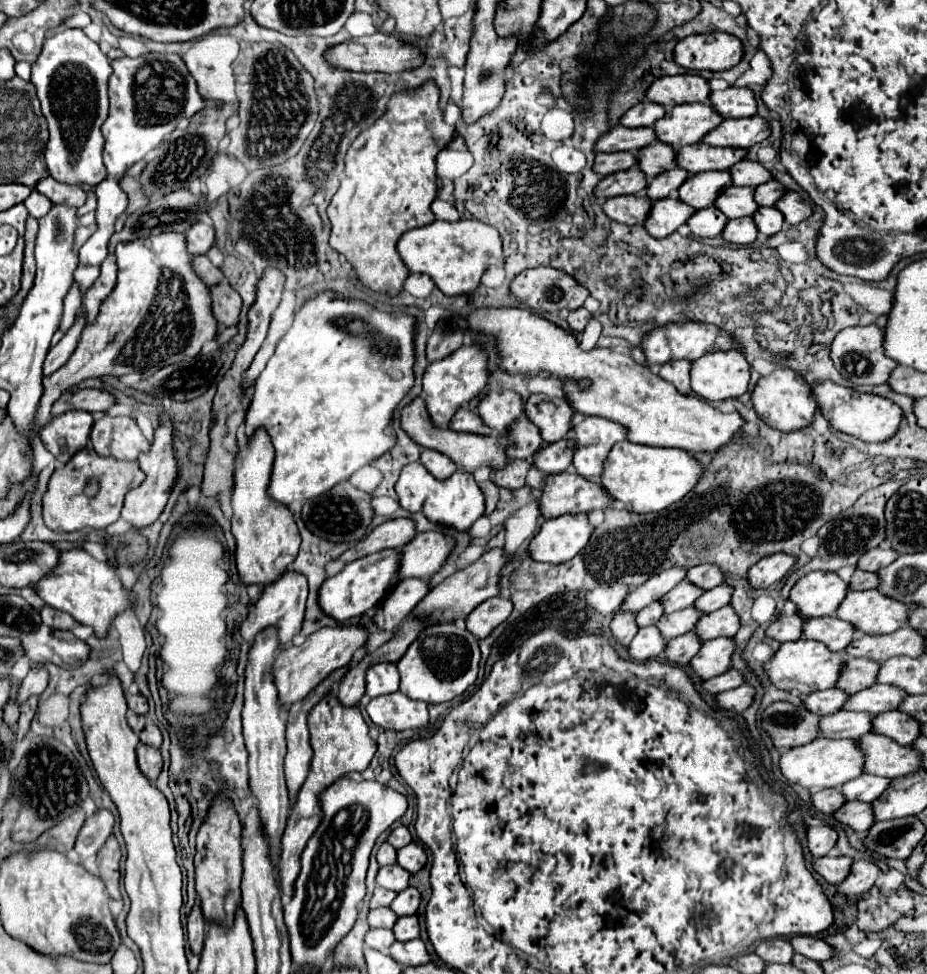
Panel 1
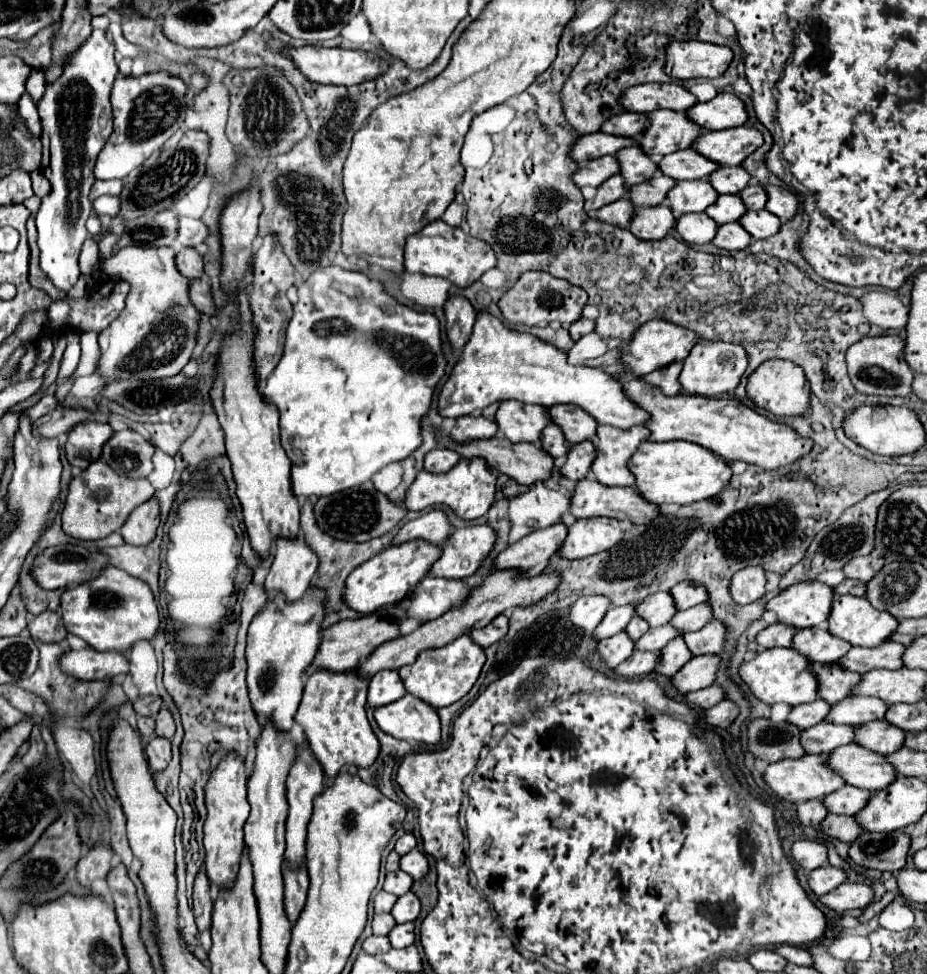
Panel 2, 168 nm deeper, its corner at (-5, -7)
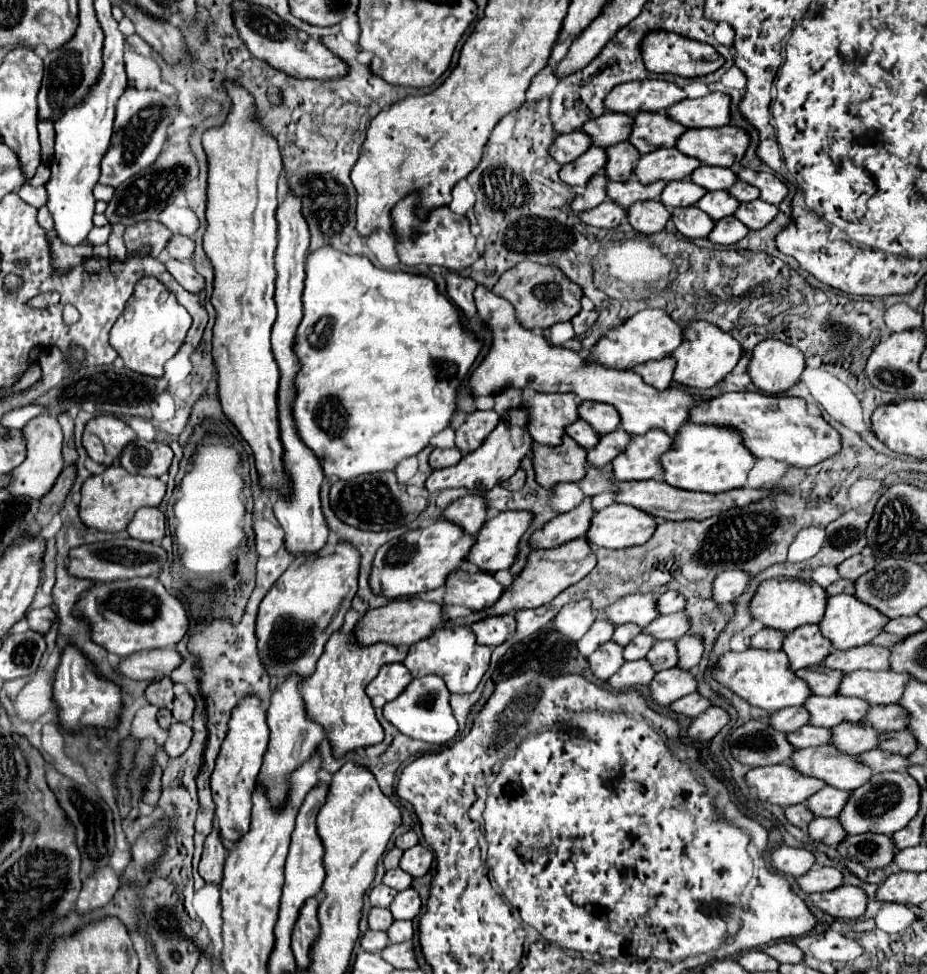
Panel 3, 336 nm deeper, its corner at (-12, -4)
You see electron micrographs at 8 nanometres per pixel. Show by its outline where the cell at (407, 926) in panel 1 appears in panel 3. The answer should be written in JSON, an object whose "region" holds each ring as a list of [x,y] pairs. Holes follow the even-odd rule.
{"region":[[[394,921],[388,927],[388,943],[402,943],[412,939],[412,921]]]}

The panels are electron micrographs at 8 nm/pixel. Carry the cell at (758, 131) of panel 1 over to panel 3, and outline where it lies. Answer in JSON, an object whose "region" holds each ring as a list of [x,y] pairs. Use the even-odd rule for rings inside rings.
{"region":[[[724,125],[718,129],[686,129],[676,143],[678,151],[698,159],[702,165],[718,165],[718,167],[730,167],[730,169],[736,169],[740,165],[740,159],[744,157],[746,147],[748,147],[748,135],[742,129],[730,127],[730,125]]]}

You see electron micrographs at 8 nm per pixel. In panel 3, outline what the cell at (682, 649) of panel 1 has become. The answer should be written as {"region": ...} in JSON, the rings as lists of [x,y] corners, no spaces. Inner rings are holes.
{"region":[[[656,641],[654,647],[646,655],[648,663],[652,663],[654,671],[664,671],[670,667],[676,667],[678,663],[678,651],[674,641]]]}

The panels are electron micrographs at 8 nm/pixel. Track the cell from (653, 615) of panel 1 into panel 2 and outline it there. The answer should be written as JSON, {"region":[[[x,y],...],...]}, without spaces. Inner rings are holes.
{"region":[[[633,618],[629,624],[627,624],[627,628],[625,628],[625,632],[629,634],[629,638],[633,638],[633,642],[637,642],[645,632],[649,630],[649,626],[647,626],[647,622],[643,622],[643,618]]]}

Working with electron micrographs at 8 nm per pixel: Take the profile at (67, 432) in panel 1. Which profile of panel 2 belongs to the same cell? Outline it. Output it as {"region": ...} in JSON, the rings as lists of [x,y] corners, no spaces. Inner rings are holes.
{"region":[[[85,420],[73,426],[65,444],[65,456],[69,464],[85,470],[101,456],[101,448],[111,434],[113,430],[109,424],[101,424],[95,420]]]}

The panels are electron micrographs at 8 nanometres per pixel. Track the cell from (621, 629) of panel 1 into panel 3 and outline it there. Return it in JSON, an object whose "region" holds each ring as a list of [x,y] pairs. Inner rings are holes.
{"region":[[[608,641],[608,643],[604,643],[602,647],[598,647],[598,649],[588,657],[588,663],[590,663],[592,673],[594,673],[598,679],[606,681],[606,679],[610,679],[610,677],[622,667],[622,663],[624,663],[624,659],[622,659],[622,647],[620,647],[618,643],[614,643],[614,641]]]}

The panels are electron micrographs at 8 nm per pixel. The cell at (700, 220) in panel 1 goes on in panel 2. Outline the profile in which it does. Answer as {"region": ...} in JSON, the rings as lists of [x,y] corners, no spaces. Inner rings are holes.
{"region":[[[701,212],[701,214],[679,216],[675,228],[687,244],[707,244],[715,238],[719,226],[705,212]]]}

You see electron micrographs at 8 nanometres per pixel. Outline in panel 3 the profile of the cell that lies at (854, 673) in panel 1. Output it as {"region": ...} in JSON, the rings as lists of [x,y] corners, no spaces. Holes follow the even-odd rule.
{"region":[[[800,669],[796,671],[796,675],[806,681],[814,695],[834,695],[844,677],[842,671],[834,669]]]}

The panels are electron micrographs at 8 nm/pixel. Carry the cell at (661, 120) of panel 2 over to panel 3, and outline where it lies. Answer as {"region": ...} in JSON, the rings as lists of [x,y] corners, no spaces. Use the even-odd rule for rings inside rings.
{"region":[[[640,111],[634,115],[630,143],[644,155],[660,147],[674,147],[676,139],[682,135],[682,125],[666,117],[664,111],[646,113]]]}

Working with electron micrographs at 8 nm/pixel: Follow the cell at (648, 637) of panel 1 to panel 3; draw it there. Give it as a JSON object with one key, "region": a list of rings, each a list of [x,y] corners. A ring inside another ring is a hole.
{"region":[[[638,659],[638,661],[628,661],[624,663],[610,679],[610,687],[612,691],[620,693],[620,691],[628,691],[636,685],[648,685],[654,677],[654,669],[650,667],[650,663],[646,659]]]}

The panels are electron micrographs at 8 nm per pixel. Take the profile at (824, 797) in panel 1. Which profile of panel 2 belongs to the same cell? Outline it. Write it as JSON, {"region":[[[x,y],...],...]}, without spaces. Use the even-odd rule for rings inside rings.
{"region":[[[809,800],[809,802],[803,802],[797,806],[797,814],[799,814],[799,820],[803,826],[817,828],[829,812],[825,810],[821,800]]]}

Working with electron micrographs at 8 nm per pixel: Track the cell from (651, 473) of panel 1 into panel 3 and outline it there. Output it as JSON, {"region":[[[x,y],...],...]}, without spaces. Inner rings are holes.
{"region":[[[686,423],[686,427],[678,431],[670,451],[662,455],[666,483],[690,491],[704,491],[704,493],[722,493],[722,491],[744,487],[746,475],[754,467],[754,463],[756,457],[746,449],[740,431],[724,425]]]}

